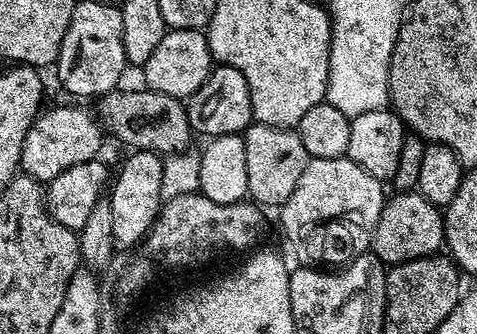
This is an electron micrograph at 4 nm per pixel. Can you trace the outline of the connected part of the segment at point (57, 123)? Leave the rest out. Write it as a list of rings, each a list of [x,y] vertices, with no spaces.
[[[74,104],[78,106],[54,106],[43,109],[38,117],[34,119],[34,123],[30,125],[30,130],[26,134],[26,139],[22,145],[22,165],[21,169],[30,178],[35,178],[37,182],[43,184],[51,182],[56,176],[60,176],[60,172],[65,172],[68,168],[72,168],[72,164],[84,164],[88,160],[98,158],[100,152],[98,149],[102,146],[102,138],[104,139],[104,131],[95,115],[85,110],[85,105]]]

